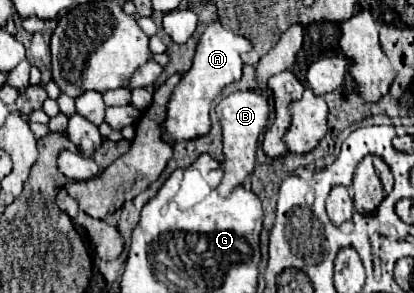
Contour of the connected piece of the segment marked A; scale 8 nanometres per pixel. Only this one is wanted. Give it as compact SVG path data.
M212 22L204 34L198 40L196 46L196 56L192 62L192 68L180 78L178 86L174 88L170 102L168 102L168 110L166 110L166 120L162 122L164 128L164 136L162 140L168 144L174 142L182 142L182 140L194 140L200 136L206 136L210 130L210 106L214 102L214 98L222 92L224 86L240 80L242 76L242 52L252 50L252 44L244 38L244 36L236 36L230 30L224 30L220 26L220 22Z

